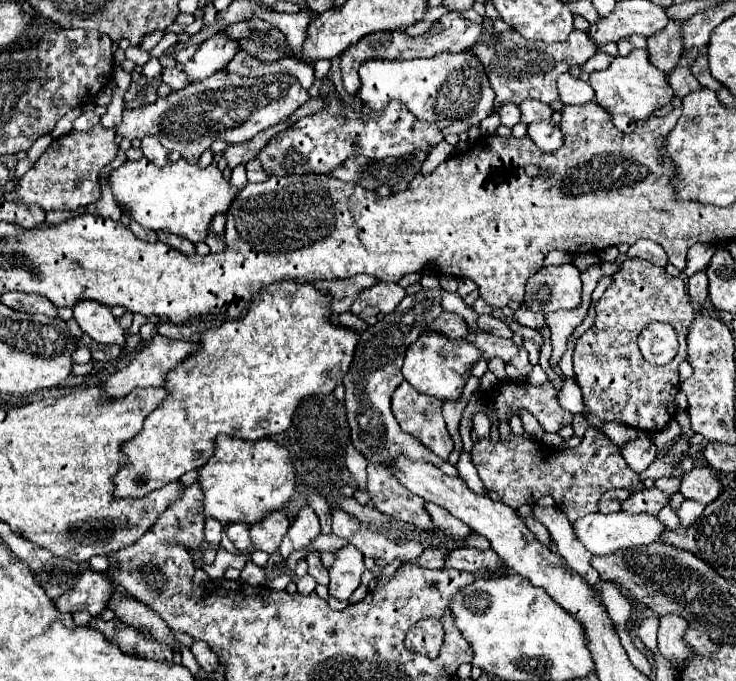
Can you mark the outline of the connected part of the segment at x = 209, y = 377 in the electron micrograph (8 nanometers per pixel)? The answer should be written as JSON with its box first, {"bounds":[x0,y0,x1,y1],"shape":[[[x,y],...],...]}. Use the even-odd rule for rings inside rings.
{"bounds":[113,283,359,499],"shape":[[[275,283],[267,285],[251,299],[243,317],[205,331],[199,341],[199,351],[195,351],[191,359],[183,359],[175,371],[167,373],[163,385],[167,397],[147,415],[143,429],[121,445],[121,451],[127,455],[127,465],[113,475],[113,499],[145,497],[147,493],[177,481],[183,473],[199,469],[207,463],[207,453],[213,453],[213,443],[219,433],[249,441],[283,433],[301,399],[307,395],[331,393],[349,371],[359,333],[329,323],[329,305],[331,299],[323,297],[311,283]]]}

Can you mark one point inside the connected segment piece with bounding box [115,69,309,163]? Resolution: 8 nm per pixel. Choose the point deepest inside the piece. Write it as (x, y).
(226, 106)

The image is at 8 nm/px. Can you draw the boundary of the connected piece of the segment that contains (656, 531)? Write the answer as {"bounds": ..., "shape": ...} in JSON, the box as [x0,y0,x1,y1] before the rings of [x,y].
{"bounds":[573,511,665,555],"shape":[[[619,511],[619,513],[591,513],[579,521],[575,521],[573,525],[577,539],[593,553],[593,555],[609,555],[617,549],[629,549],[629,547],[641,547],[641,545],[649,545],[653,541],[659,541],[665,525],[657,519],[657,515],[647,515],[647,513],[627,513],[627,511]]]}

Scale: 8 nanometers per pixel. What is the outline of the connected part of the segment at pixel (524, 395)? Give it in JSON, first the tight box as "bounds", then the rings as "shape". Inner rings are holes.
{"bounds":[483,383,573,433],"shape":[[[499,383],[495,391],[483,395],[485,401],[497,401],[497,413],[489,411],[493,425],[499,425],[499,419],[509,419],[509,411],[527,409],[535,415],[535,419],[545,425],[545,431],[557,433],[561,427],[571,425],[573,415],[565,411],[555,395],[551,383],[541,387],[533,387],[529,383]]]}

